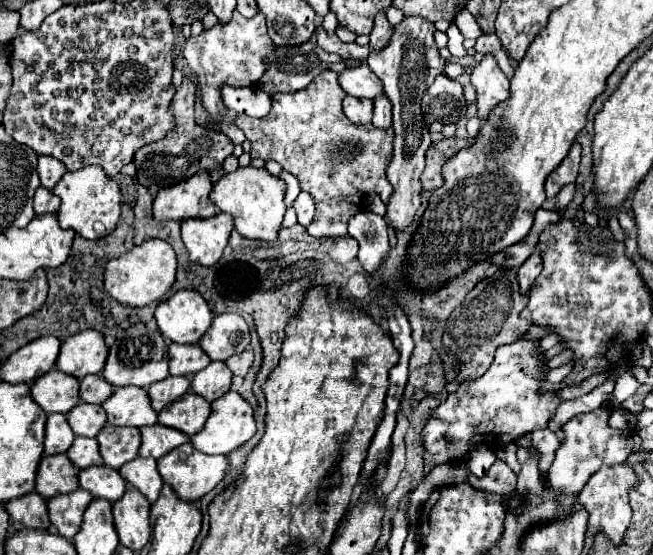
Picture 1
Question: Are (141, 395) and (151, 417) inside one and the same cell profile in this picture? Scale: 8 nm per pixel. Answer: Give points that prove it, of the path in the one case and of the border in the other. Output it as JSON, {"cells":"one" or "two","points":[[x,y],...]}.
{"cells":"one","points":[[141,406]]}

